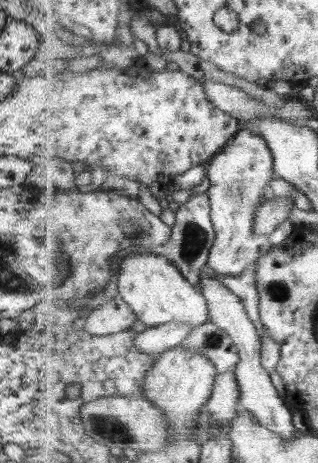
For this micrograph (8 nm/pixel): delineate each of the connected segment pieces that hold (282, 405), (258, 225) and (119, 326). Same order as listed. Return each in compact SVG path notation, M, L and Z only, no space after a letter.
M205 267L201 271L200 289L201 295L207 299L207 308L209 308L209 321L215 326L226 330L238 346L240 350L240 363L235 370L236 379L240 390L239 404L244 408L245 412L253 414L257 417L263 426L269 430L280 434L285 440L291 440L299 433L297 428L293 426L292 408L284 401L284 397L279 396L277 388L271 382L269 371L262 363L262 339L259 338L259 332L253 324L253 320L249 318L245 304L241 302L241 298L231 292L223 281L213 276L213 271Z
M270 196L255 212L255 234L269 236L269 234L275 232L275 228L289 218L293 208L295 208L295 200L293 198Z
M115 296L83 319L81 328L101 336L129 330L135 322L137 322L137 314L129 307L125 299Z

